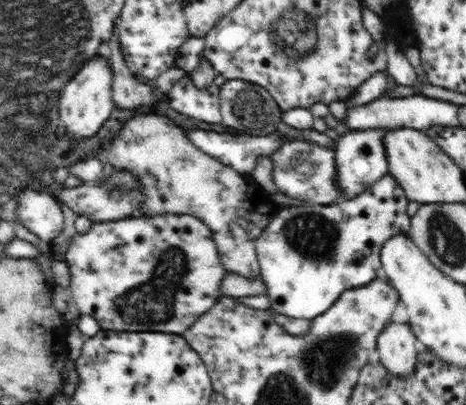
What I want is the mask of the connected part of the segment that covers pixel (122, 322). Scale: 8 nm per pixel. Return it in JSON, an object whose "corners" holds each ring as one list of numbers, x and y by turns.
{"corners":[[157,214,154,216,135,215,123,218,120,220,111,220,106,222,92,222,90,230,79,233,77,232,71,241,69,241,69,247,63,257,64,262,69,267,71,272,70,290,71,297,75,299,77,307,81,314,87,314,93,316,102,329,111,331,147,331,150,332,165,332,170,334,181,334,186,329,189,329,203,313,209,311,211,307,218,302,221,298,221,281,225,279,228,271,225,270,225,266,221,263,219,252,217,252,217,244,213,240,213,231,211,228,197,218,197,216,189,214]]}

